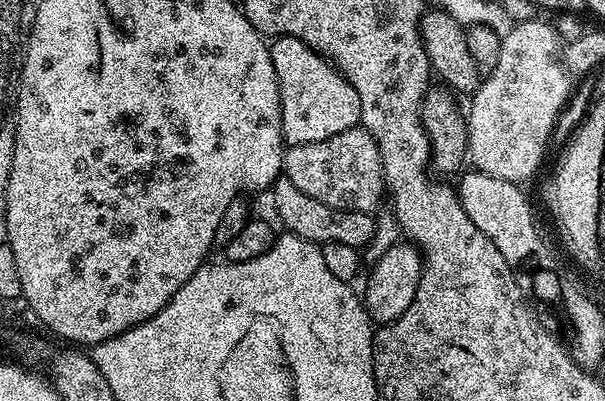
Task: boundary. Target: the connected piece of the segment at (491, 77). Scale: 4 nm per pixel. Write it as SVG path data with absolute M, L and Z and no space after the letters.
M543 18L528 19L517 23L510 33L502 36L498 65L487 72L480 86L471 92L472 104L466 107L468 124L467 158L475 170L490 177L502 177L502 181L523 184L540 167L544 150L548 147L548 135L556 127L556 118L568 99L568 80L570 75L562 62L562 40L551 22L543 23Z

